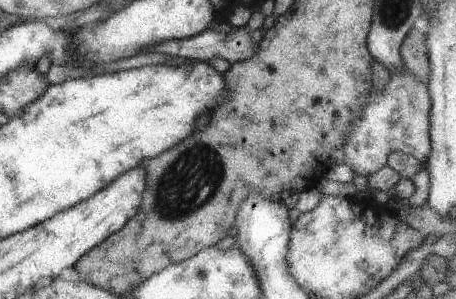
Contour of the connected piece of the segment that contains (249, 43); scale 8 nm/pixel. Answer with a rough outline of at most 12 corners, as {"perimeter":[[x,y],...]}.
{"perimeter":[[208,28],[191,38],[165,40],[147,52],[230,63],[250,59],[264,30]]}

